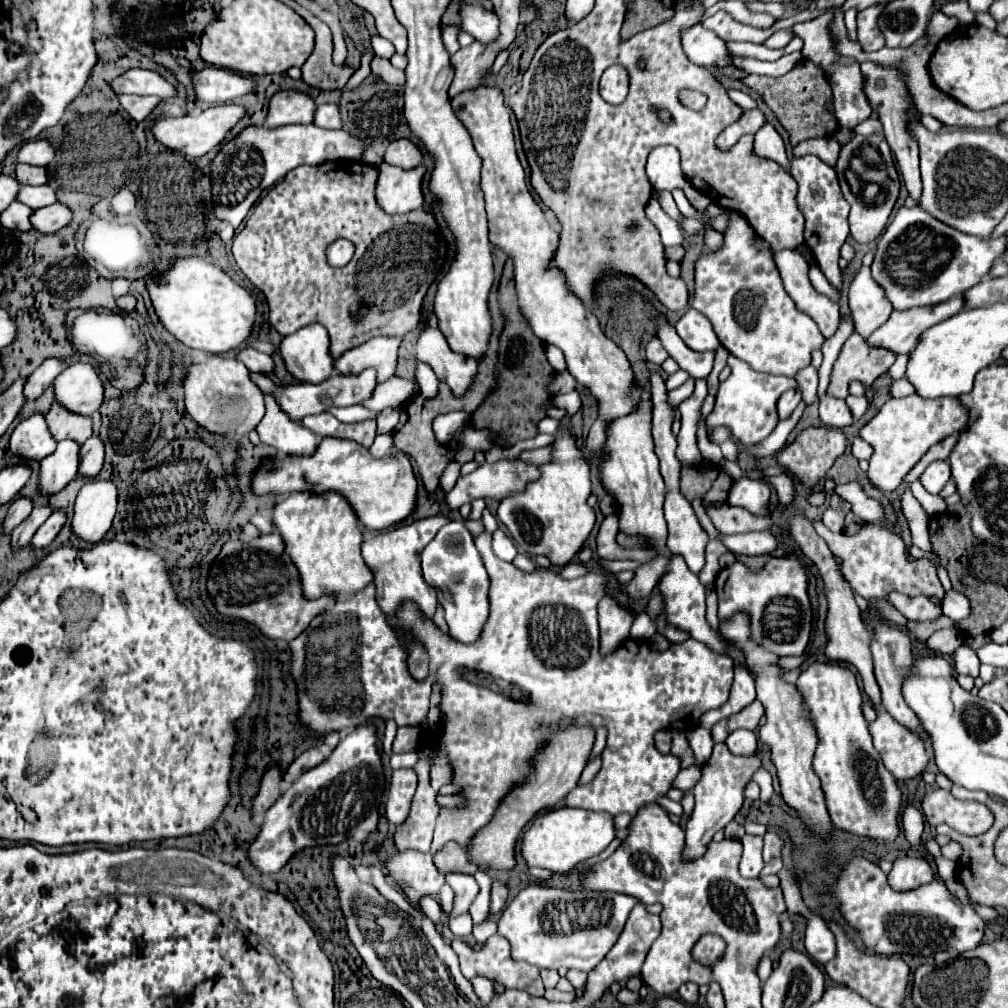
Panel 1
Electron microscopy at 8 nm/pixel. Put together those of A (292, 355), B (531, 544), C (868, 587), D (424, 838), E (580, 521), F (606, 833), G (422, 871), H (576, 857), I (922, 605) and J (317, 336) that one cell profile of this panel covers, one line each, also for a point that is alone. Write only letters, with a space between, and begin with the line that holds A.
A J
B E
C
D
F H
G
I

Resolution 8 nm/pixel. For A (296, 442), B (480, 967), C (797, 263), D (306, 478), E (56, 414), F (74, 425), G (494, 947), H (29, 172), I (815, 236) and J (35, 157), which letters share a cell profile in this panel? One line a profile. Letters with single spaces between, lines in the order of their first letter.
A
B G
C
D
E F
H
I
J

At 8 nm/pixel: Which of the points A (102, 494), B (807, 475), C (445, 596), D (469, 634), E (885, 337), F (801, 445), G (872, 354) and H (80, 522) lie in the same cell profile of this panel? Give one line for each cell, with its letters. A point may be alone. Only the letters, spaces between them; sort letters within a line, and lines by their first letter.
A H
B F
C D
E
G

